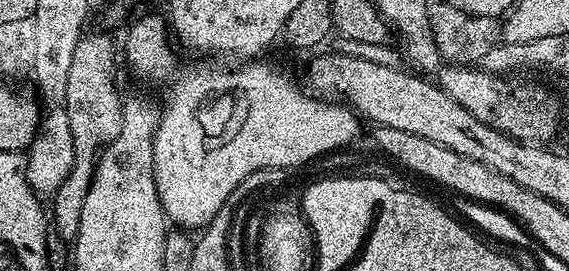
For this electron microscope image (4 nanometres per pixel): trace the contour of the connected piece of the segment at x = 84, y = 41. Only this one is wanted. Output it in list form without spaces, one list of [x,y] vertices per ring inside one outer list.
[[[87,31],[79,38],[77,51],[73,51],[73,63],[69,67],[69,83],[65,83],[65,99],[69,131],[73,131],[75,162],[69,175],[53,195],[53,229],[63,237],[75,239],[81,233],[81,211],[89,201],[91,180],[95,178],[95,167],[101,147],[117,139],[123,126],[125,101],[124,98],[119,98],[119,89],[115,86],[115,41],[109,34]]]

